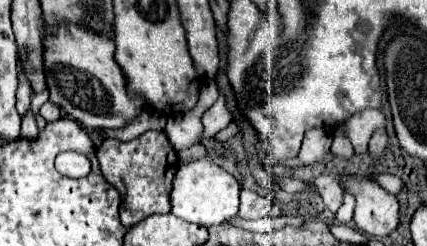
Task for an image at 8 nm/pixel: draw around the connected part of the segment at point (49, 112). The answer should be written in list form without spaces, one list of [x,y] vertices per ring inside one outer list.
[[[52,102],[42,104],[42,106],[40,106],[40,114],[42,114],[42,118],[44,118],[46,122],[56,122],[56,120],[62,118],[62,110],[56,108],[56,104],[52,104]]]

